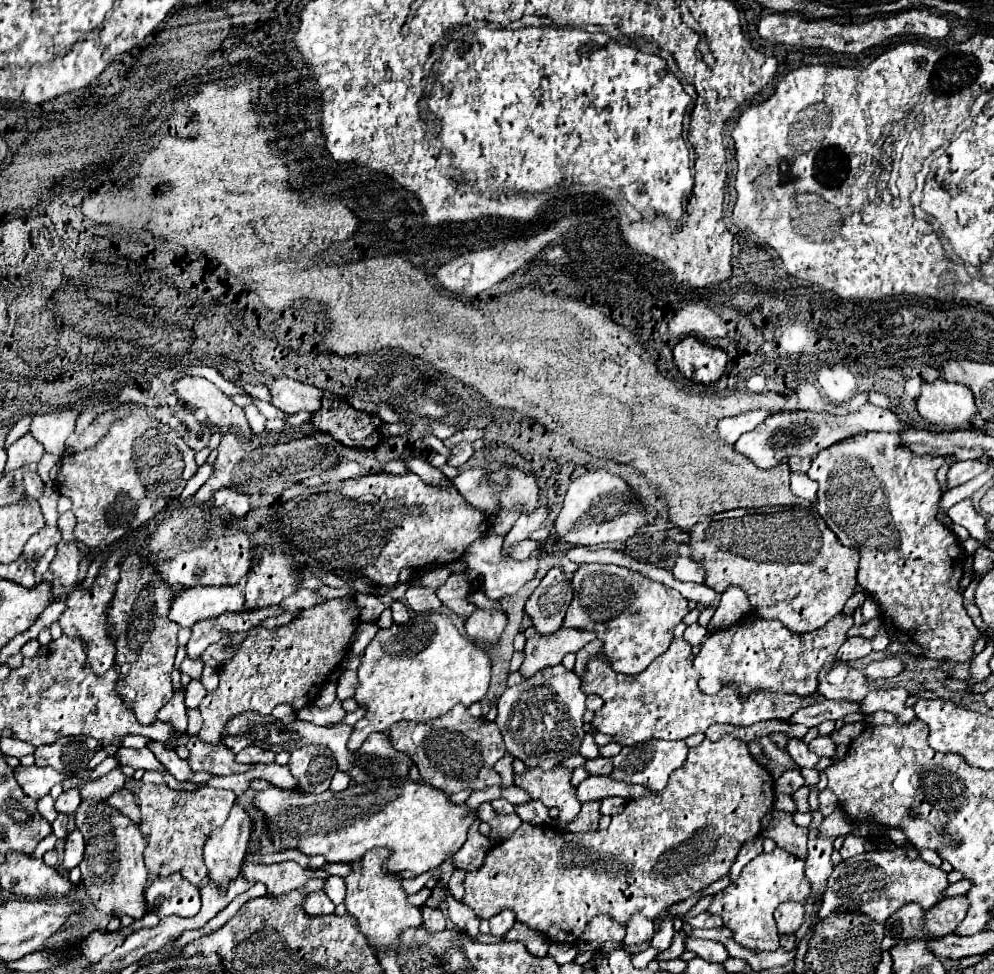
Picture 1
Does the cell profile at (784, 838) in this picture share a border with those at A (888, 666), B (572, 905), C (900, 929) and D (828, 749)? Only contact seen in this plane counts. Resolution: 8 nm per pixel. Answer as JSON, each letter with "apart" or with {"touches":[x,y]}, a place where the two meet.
{"A":"apart","B":{"touches":[763,819]},"C":"apart","D":"apart"}

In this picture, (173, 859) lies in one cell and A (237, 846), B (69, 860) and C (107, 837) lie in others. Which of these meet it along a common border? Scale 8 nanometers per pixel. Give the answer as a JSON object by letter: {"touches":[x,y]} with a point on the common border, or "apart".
{"A":{"touches":[209,837]},"B":"apart","C":{"touches":[143,852]}}

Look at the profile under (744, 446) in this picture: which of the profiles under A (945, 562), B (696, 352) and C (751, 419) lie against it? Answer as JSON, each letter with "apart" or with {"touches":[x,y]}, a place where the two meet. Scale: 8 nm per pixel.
{"A":{"touches":[853,435]},"B":"apart","C":{"touches":[751,429]}}

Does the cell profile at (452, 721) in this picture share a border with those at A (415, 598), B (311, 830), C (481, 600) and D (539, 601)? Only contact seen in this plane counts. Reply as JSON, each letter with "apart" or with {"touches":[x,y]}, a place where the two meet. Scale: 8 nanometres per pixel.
{"A":"apart","B":{"touches":[436,788]},"C":"apart","D":"apart"}

